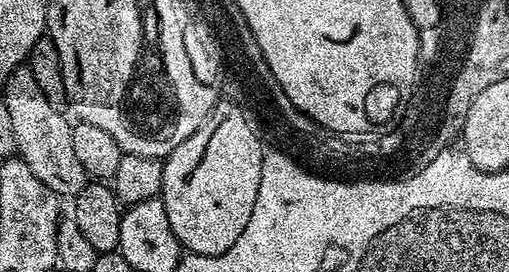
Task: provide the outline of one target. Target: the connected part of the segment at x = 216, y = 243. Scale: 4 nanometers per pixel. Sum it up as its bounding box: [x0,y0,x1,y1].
[158,101,266,255]

